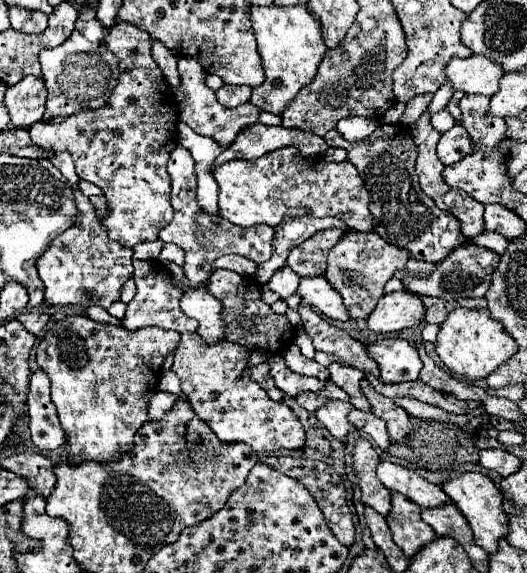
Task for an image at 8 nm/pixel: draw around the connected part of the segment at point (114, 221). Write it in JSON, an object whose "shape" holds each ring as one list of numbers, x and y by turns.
{"shape":[[121,22,109,30,105,44,119,58,119,68,121,68,119,84,113,90,109,104,99,110,87,110,87,112,69,116,61,124,37,122,29,128,29,132,31,132,33,144,37,144,39,148,45,148,51,152,69,152,73,156,77,176,81,180,89,180,95,186,99,186,109,200,109,214,101,218,101,222,107,228,111,240,127,248,133,248,139,242,157,240,163,226,173,218,173,208,169,202,171,178,165,170,165,164,173,150,173,140,177,138,179,110,177,110,177,102,171,86,167,84,161,68,151,56,151,36,147,32,139,30,133,24]]}

